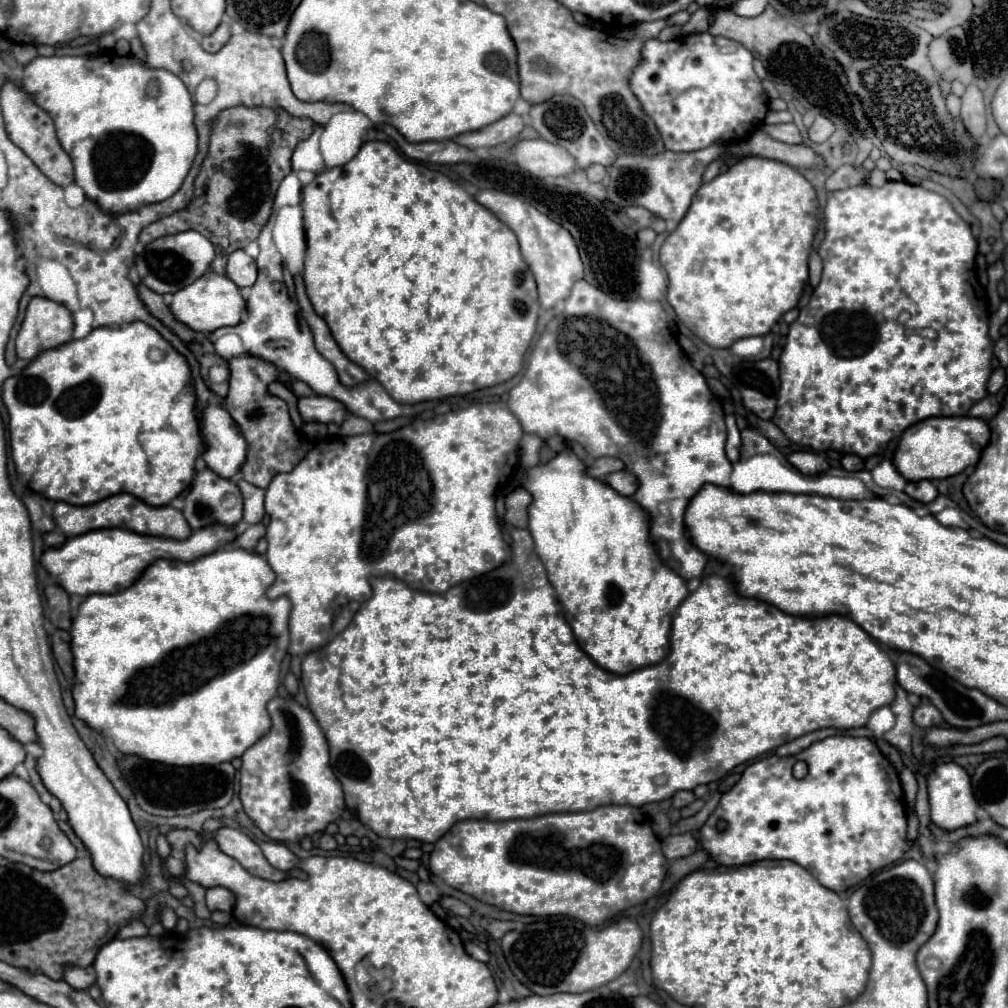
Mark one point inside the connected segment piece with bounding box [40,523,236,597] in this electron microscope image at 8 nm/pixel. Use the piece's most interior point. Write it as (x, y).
(107, 560)

